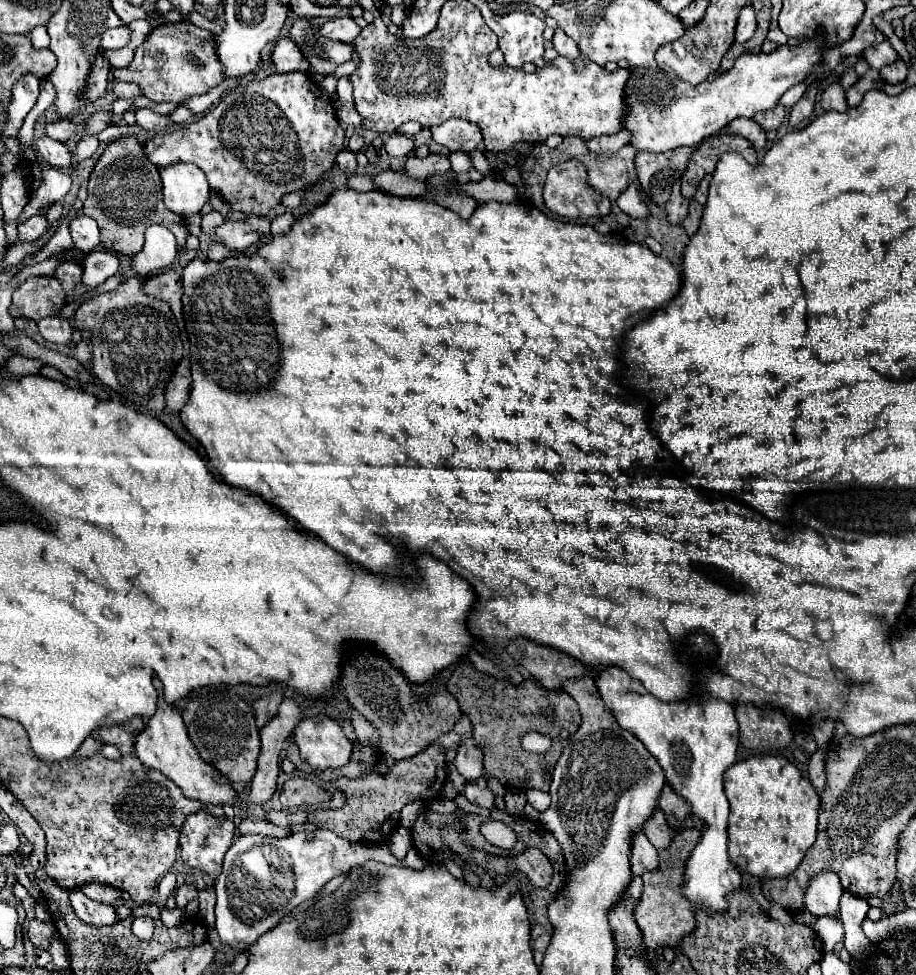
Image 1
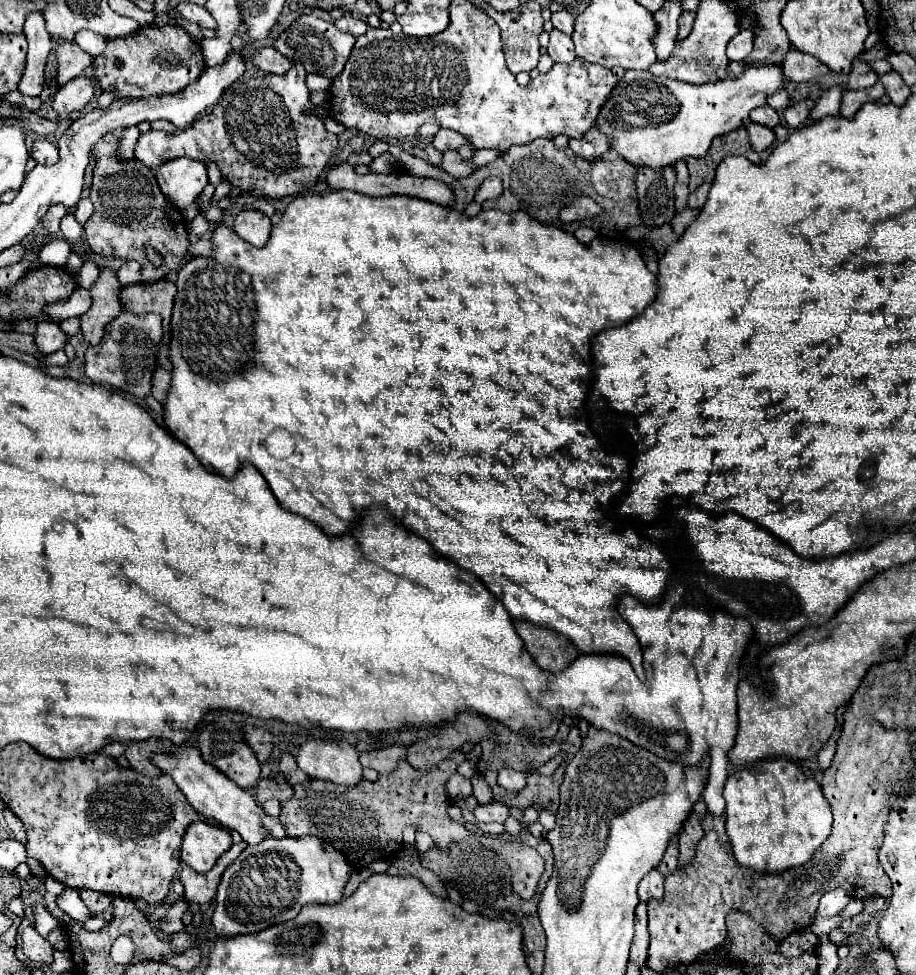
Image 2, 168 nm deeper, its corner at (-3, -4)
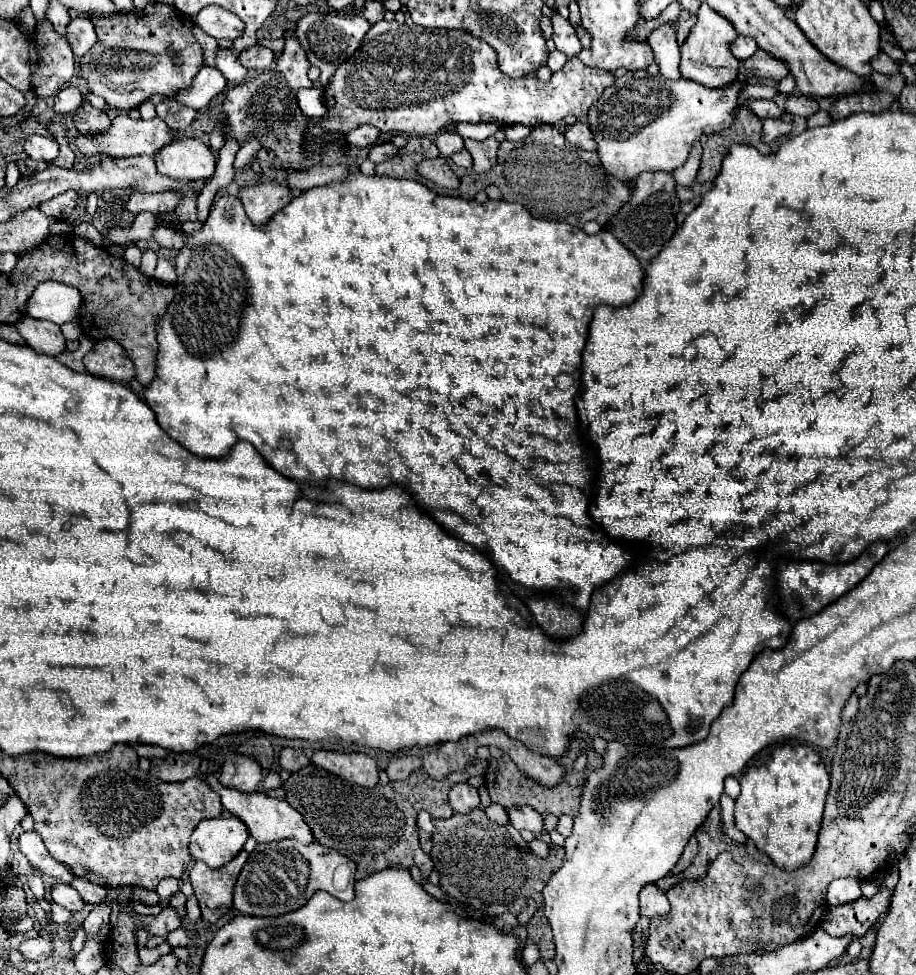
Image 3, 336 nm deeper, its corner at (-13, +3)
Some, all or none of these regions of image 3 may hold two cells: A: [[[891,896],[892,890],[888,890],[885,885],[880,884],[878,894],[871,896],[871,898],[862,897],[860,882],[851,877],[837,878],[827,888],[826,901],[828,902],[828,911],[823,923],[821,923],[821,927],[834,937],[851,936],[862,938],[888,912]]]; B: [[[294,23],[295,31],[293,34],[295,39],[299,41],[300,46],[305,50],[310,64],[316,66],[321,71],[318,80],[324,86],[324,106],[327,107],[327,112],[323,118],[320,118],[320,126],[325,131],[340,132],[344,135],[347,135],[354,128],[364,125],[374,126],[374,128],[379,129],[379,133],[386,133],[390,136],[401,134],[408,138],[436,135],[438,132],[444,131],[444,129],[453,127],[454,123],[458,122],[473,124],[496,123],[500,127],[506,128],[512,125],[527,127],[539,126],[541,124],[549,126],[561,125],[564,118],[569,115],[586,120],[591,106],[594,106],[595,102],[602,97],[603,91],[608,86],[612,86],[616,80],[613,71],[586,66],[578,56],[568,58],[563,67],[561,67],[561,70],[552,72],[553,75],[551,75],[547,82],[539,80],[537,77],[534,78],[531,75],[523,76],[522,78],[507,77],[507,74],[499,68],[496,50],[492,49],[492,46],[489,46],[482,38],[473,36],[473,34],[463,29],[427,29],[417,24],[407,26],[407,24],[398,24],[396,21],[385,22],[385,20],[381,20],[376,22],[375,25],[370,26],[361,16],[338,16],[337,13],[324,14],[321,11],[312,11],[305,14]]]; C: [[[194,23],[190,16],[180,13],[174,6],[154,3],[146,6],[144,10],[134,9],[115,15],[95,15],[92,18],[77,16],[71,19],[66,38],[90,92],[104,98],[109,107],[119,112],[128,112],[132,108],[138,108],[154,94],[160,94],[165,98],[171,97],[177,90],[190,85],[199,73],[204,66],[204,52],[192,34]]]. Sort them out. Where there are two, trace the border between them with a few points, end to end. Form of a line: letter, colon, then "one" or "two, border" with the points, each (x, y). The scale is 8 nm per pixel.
A: two, border (861, 897), (844, 903), (828, 907)
B: two, border (370, 26), (362, 37), (360, 44), (334, 72), (324, 87)
C: two, border (89, 19), (94, 26), (97, 40), (83, 55), (77, 58)

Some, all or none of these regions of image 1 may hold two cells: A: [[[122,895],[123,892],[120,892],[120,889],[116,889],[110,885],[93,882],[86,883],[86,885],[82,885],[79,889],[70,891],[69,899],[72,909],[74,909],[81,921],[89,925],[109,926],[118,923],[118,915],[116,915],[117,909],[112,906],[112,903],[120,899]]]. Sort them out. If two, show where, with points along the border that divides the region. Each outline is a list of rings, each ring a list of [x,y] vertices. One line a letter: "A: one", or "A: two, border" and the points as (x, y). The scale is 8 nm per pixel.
A: two, border (79, 890), (93, 900), (111, 904)

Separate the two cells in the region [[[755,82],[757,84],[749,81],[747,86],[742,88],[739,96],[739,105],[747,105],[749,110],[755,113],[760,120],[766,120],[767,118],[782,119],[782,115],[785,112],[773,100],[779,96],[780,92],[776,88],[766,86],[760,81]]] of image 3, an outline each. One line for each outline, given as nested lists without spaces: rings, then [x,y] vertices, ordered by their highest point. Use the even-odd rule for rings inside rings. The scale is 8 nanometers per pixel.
[[[752,81],[747,83],[747,86],[742,88],[739,96],[739,105],[746,105],[749,100],[752,99],[765,99],[765,100],[773,100],[779,96],[780,92],[776,90],[776,88],[771,86],[766,86],[760,81],[755,81],[757,84],[753,84]]]
[[[752,99],[746,105],[760,120],[767,118],[782,119],[782,115],[785,113],[774,100]]]

